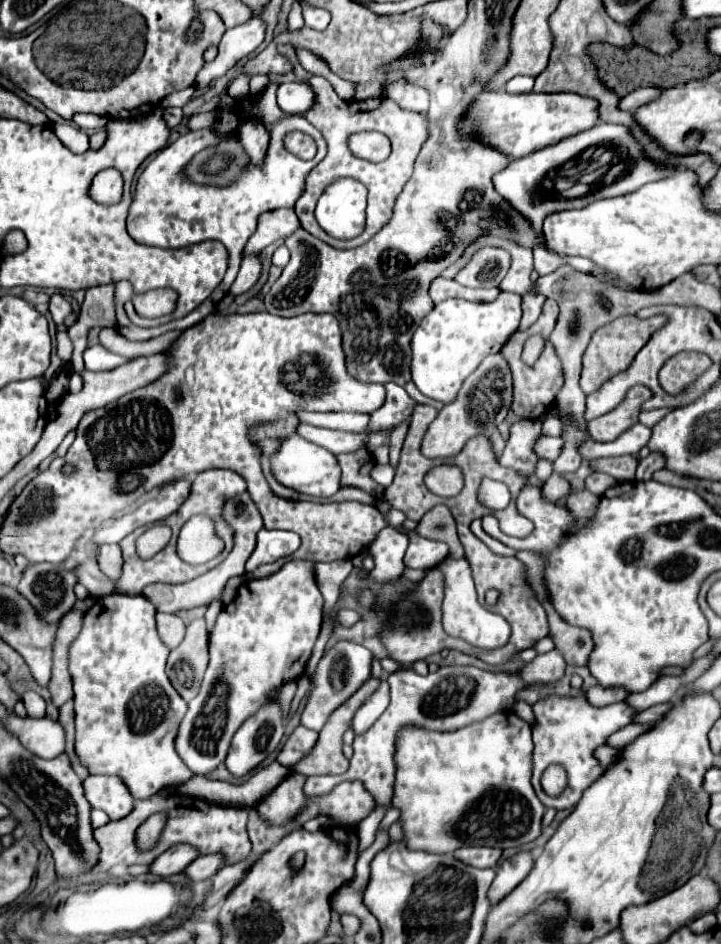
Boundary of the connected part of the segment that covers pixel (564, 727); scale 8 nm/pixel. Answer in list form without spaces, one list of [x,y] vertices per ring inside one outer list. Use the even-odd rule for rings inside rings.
[[[549,696],[545,700],[539,700],[533,706],[535,712],[535,726],[533,726],[533,788],[539,796],[539,800],[545,804],[545,808],[555,808],[555,810],[565,810],[573,808],[581,794],[601,776],[605,768],[599,766],[599,762],[591,756],[593,750],[601,744],[605,744],[605,738],[619,728],[627,726],[633,718],[633,710],[629,706],[621,704],[609,704],[603,708],[591,706],[587,698],[575,696],[575,698],[563,698],[563,696]],[[559,764],[567,772],[567,788],[559,796],[549,796],[541,788],[541,778],[547,766]]]

